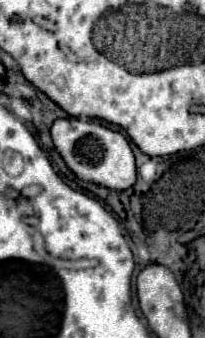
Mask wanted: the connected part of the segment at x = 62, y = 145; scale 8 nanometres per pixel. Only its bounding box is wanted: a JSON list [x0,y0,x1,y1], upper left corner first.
[50,118,136,190]

